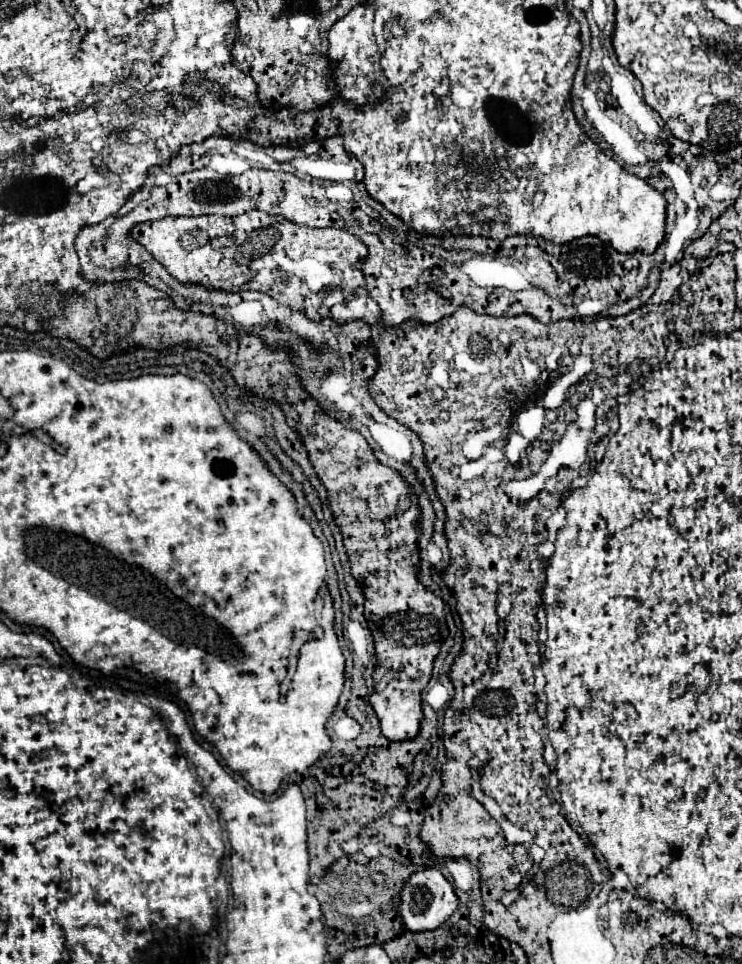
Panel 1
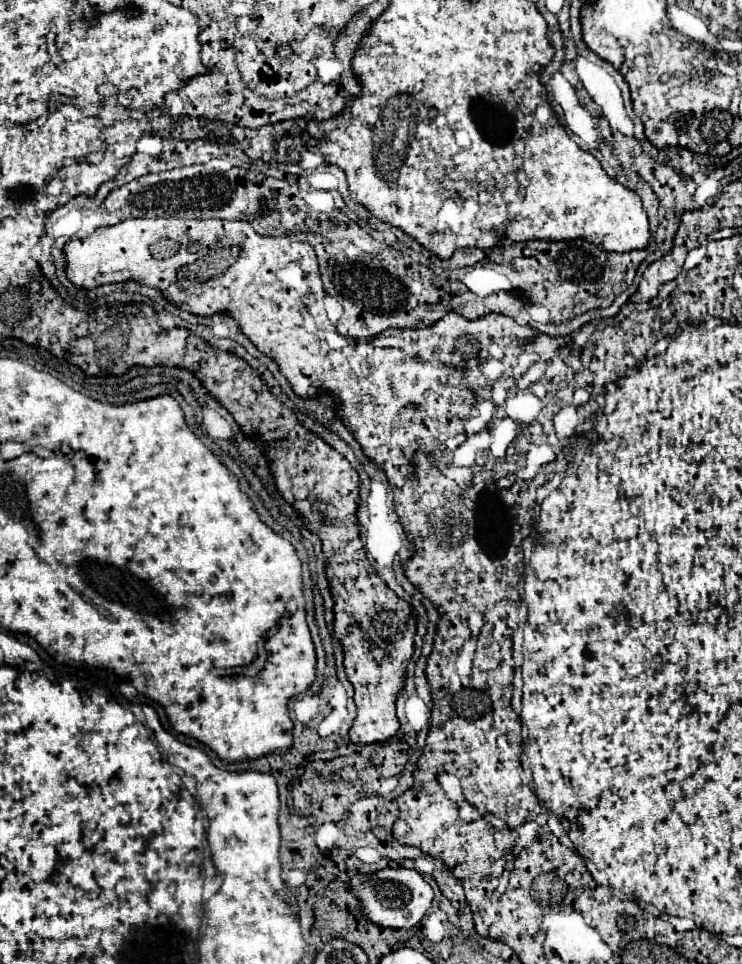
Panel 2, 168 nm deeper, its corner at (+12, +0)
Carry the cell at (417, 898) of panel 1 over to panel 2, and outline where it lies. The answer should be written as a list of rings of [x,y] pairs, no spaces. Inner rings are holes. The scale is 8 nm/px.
[[[392,868],[392,870],[380,870],[372,874],[356,874],[350,884],[350,892],[356,894],[364,916],[382,926],[382,928],[412,928],[416,926],[424,912],[430,908],[430,902],[434,898],[432,886],[418,874],[416,870],[406,868]]]

